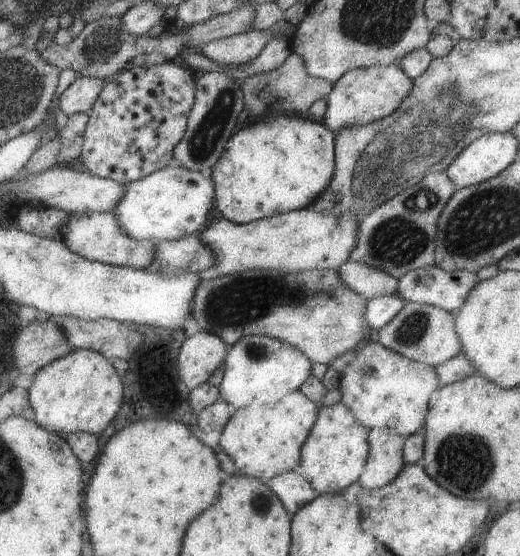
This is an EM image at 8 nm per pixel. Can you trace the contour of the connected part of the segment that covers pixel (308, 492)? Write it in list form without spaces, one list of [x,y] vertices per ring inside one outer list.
[[[299,471],[281,473],[266,481],[266,484],[280,498],[291,516],[303,505],[310,503],[321,494],[310,485],[310,482]]]

